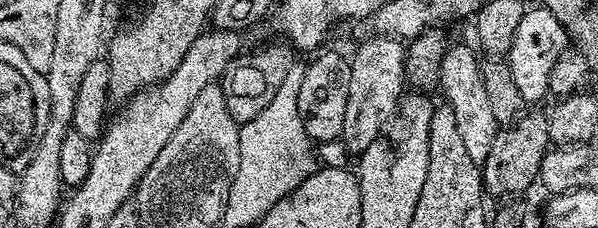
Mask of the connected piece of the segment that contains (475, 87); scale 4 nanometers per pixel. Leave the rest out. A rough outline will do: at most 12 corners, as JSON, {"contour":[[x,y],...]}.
{"contour":[[467,46],[448,47],[439,88],[482,165],[499,125]]}

